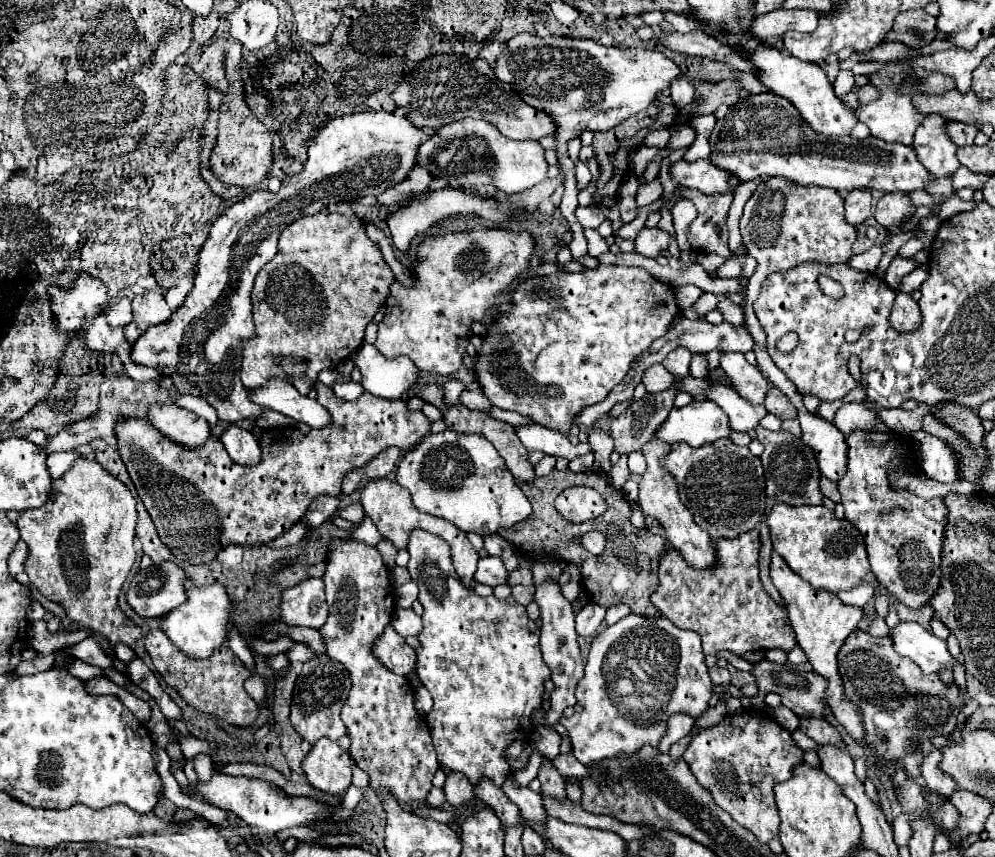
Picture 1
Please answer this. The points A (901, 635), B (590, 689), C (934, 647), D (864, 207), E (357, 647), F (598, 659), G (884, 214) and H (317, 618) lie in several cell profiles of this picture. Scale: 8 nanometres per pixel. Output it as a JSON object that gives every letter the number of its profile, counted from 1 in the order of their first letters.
{"A":1,"B":2,"C":1,"D":3,"E":4,"F":2,"G":5,"H":6}

